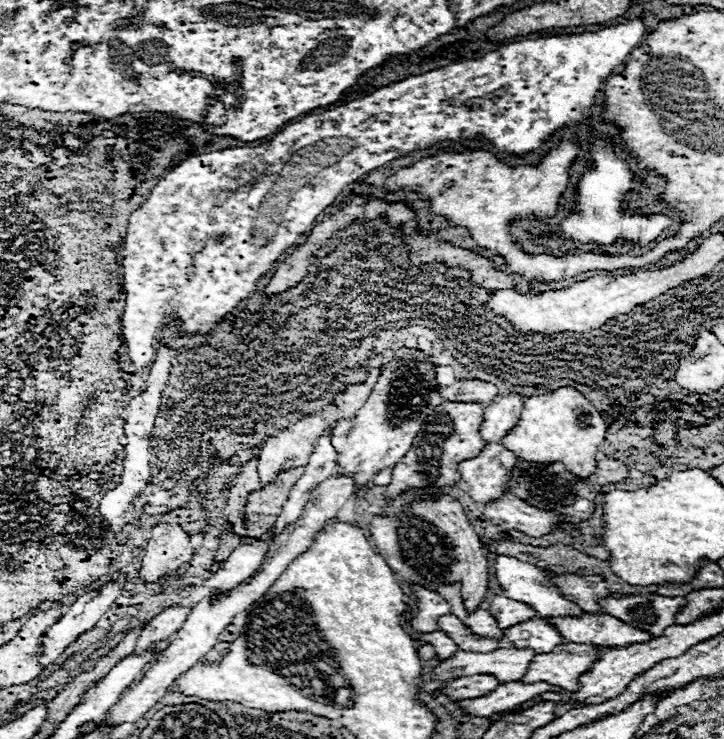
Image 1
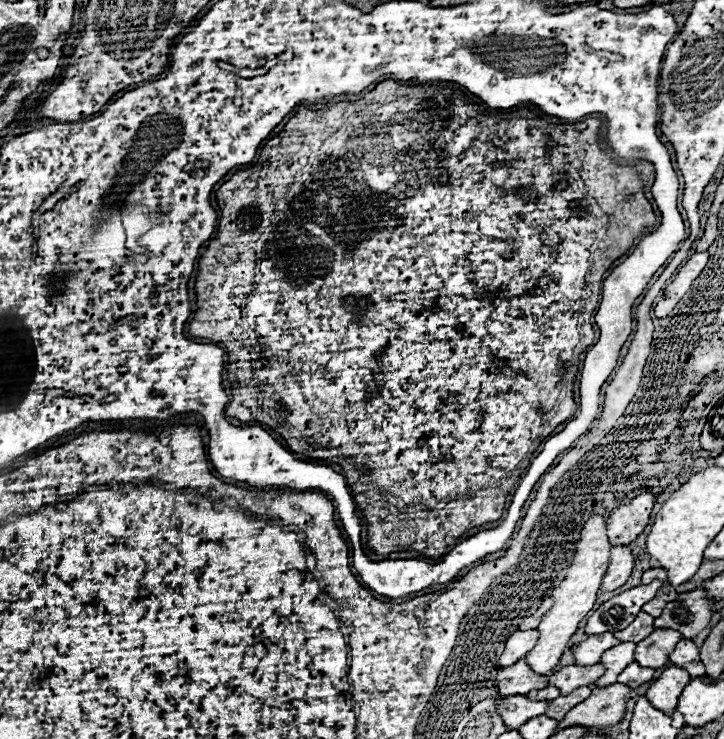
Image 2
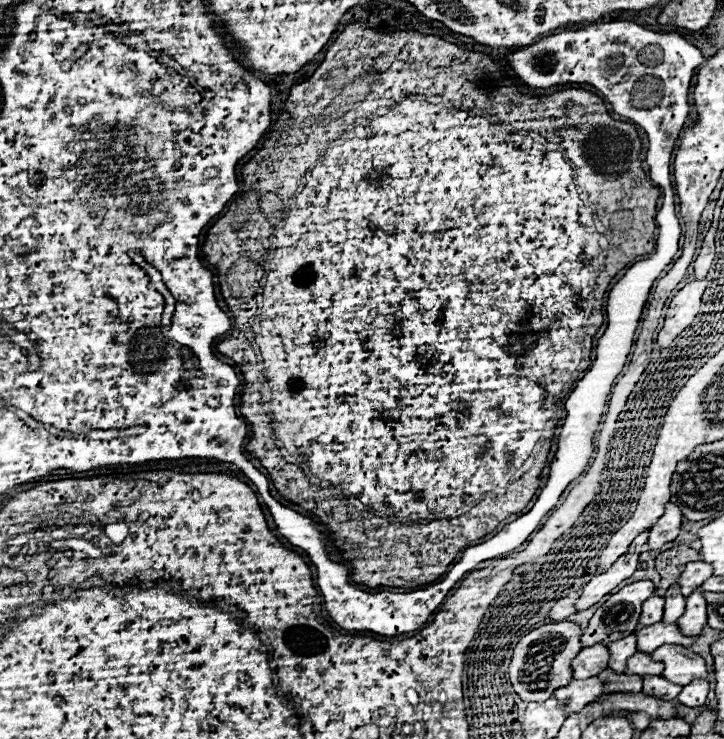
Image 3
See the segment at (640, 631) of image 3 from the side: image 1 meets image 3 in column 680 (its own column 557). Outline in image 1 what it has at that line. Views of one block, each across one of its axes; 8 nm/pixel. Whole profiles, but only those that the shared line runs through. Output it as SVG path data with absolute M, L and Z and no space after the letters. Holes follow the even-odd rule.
M532 618L504 628L504 636L512 642L514 648L532 648L536 654L552 652L558 644L564 642L556 628L540 618Z

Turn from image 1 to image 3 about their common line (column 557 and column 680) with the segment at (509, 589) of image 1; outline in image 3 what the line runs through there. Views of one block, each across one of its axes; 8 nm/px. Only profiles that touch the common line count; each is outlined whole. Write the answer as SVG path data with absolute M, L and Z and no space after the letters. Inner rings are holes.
M672 584L668 588L668 592L666 592L664 598L666 598L666 606L664 606L664 618L662 618L662 622L666 622L666 624L676 622L682 616L684 606L686 606L686 598L682 596L678 584Z

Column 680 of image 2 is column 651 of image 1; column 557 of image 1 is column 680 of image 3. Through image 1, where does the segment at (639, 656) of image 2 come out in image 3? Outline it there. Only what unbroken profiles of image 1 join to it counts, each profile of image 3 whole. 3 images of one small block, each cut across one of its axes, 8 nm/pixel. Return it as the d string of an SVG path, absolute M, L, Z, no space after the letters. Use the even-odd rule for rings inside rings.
M694 590L686 598L686 612L676 624L682 632L686 632L686 636L698 636L702 632L706 626L706 600L700 590Z

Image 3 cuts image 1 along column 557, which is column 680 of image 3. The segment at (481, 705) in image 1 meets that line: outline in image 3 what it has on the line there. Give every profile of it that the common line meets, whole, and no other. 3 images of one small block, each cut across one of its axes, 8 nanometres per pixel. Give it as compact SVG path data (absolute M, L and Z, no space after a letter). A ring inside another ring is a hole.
M644 676L644 694L648 696L656 696L662 700L674 700L682 688L678 688L678 684L670 684L666 680L662 680L662 676Z

